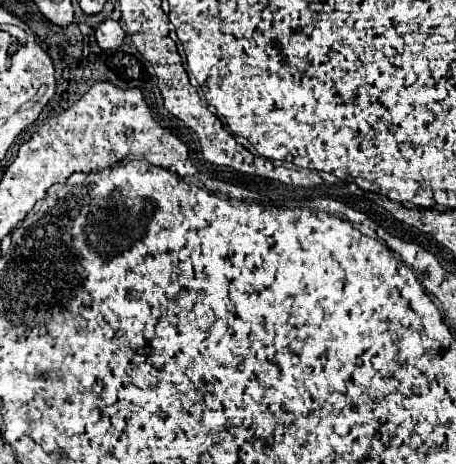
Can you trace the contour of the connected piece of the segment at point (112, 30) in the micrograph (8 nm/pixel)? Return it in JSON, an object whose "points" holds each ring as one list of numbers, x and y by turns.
{"points":[[106,20,96,28,96,40,98,46,104,50,116,50,122,46,124,42,124,30,120,28,120,24,116,20]]}

